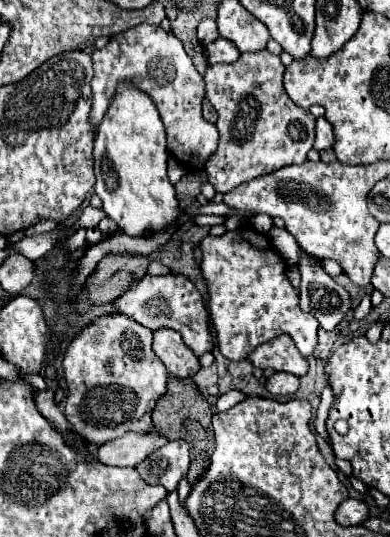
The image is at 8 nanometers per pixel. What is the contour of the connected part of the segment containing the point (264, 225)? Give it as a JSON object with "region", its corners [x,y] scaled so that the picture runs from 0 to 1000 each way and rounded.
{"region":[[[651,400],[646,415],[651,415],[656,430],[667,430],[672,438],[682,438],[692,430],[692,423],[697,423],[697,404],[692,400]]]}

